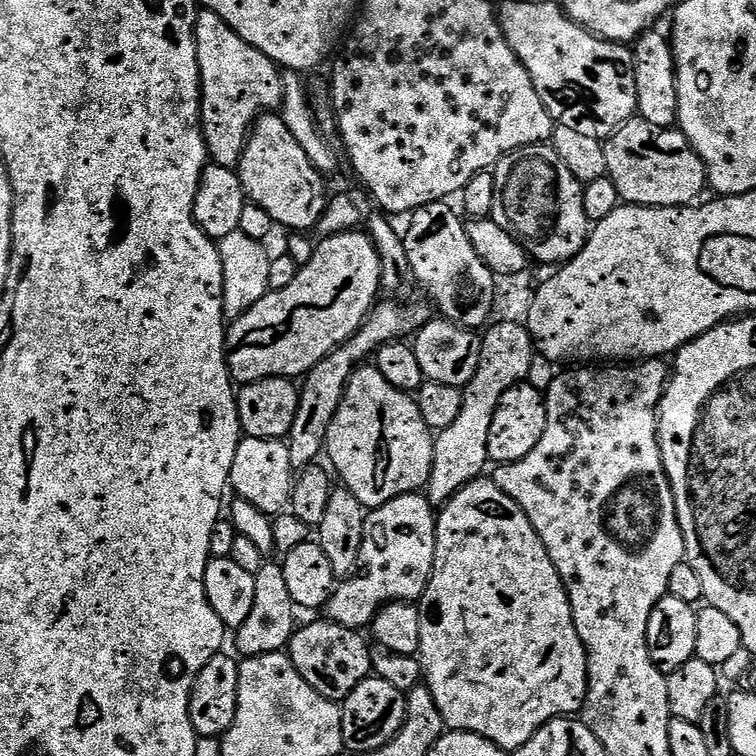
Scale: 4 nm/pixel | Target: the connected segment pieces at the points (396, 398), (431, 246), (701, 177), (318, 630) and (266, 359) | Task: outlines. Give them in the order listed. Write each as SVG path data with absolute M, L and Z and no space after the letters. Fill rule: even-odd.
M361 366L353 372L352 377L348 379L348 387L344 389L344 397L336 411L336 417L332 419L332 428L328 432L328 443L326 445L327 455L332 455L331 467L336 467L335 475L341 476L343 487L354 494L354 498L358 498L358 502L362 502L365 510L380 508L386 502L390 502L399 496L407 496L410 492L420 492L427 485L428 479L432 476L432 467L434 466L434 456L436 454L436 442L434 439L433 429L429 428L427 422L424 421L420 413L420 405L409 393L398 390L386 382L386 378L374 366Z
M448 202L427 204L411 213L412 225L409 226L404 236L404 245L408 251L408 264L412 267L415 283L422 284L428 290L433 302L440 307L439 315L443 319L452 320L464 328L480 330L489 323L488 318L493 317L498 277L478 254L468 233L468 224L460 221L461 213L459 211L456 213L450 205L451 203Z
M632 117L606 144L608 175L616 186L621 201L644 207L685 207L707 187L705 161L694 151L684 132L675 127L662 128Z
M327 618L316 620L305 628L304 625L297 627L286 651L302 678L306 678L308 685L327 700L342 702L351 694L354 686L374 672L374 648L369 637L363 631L347 628Z
M357 230L355 232L340 232L337 236L326 236L319 242L321 244L317 246L316 253L308 261L303 261L300 273L296 275L294 282L290 282L290 286L286 286L277 292L268 291L250 310L246 310L241 316L237 316L231 321L230 327L226 332L226 339L228 341L228 369L232 373L233 381L237 385L243 386L245 384L253 384L259 380L271 380L273 376L297 378L296 376L301 375L300 377L303 377L305 374L311 372L318 362L325 360L335 348L339 348L340 345L352 339L359 332L364 321L372 315L372 310L378 303L376 295L379 294L380 290L382 292L382 269L380 267L380 254L376 249L376 245L372 242L371 236Z

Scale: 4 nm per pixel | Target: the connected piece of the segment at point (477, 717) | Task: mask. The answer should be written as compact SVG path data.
M481 478L472 480L458 494L454 494L447 504L438 512L436 524L437 560L432 580L428 583L428 591L422 597L422 638L418 659L424 666L426 686L432 693L436 705L444 718L444 723L454 732L473 732L490 742L494 742L505 753L515 753L522 747L543 724L552 720L571 717L585 707L588 699L588 649L576 629L576 619L572 613L572 597L568 594L568 586L560 577L556 563L552 561L548 548L530 517L522 506L504 492L496 484L495 479Z

